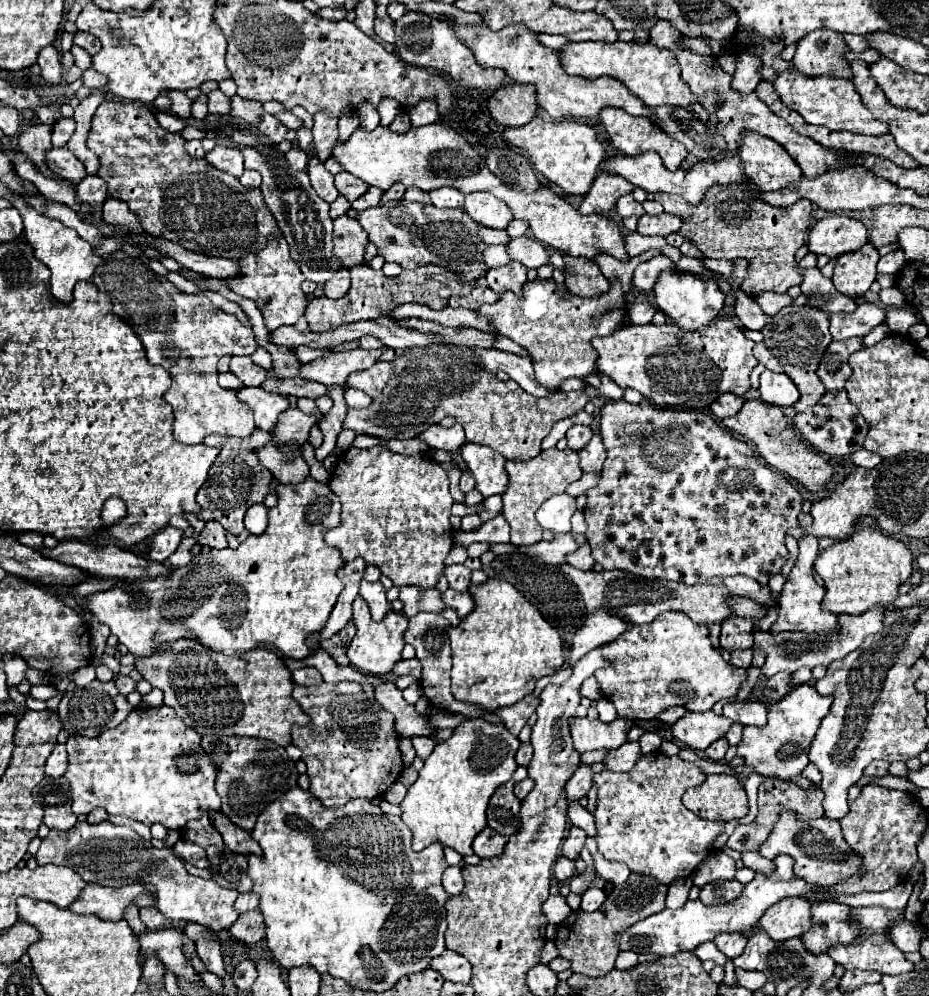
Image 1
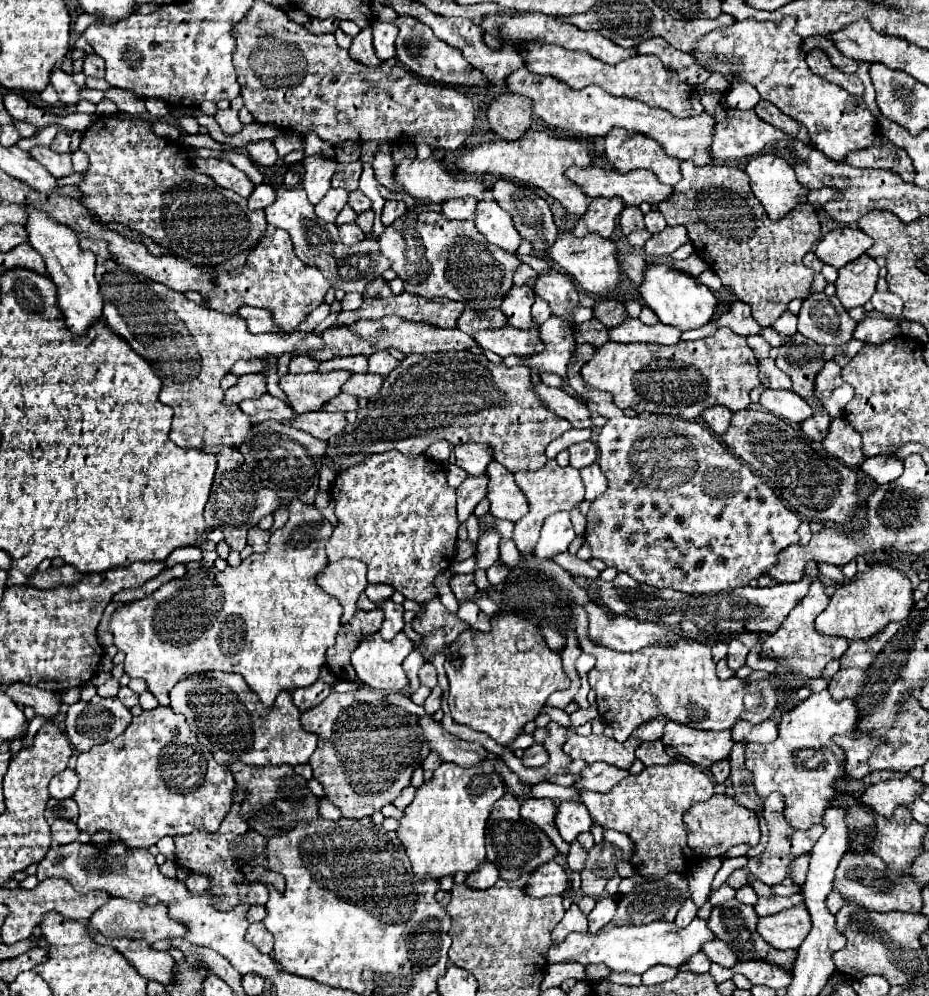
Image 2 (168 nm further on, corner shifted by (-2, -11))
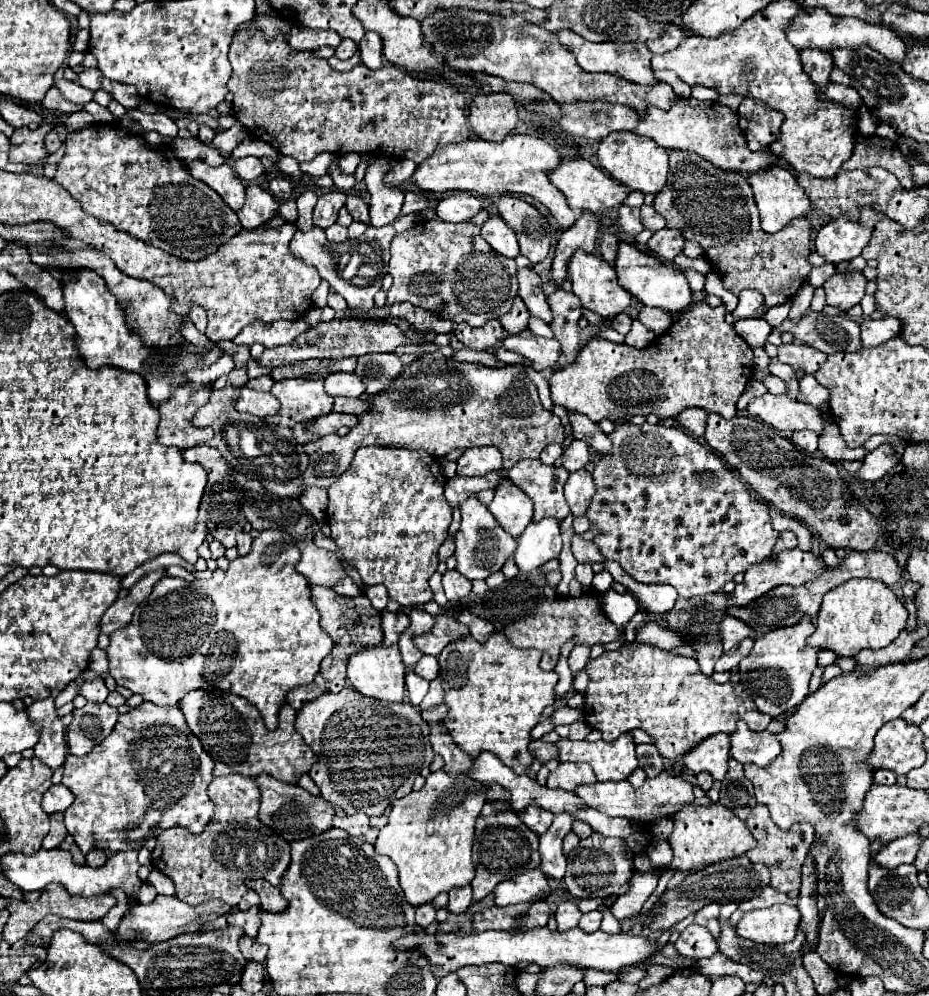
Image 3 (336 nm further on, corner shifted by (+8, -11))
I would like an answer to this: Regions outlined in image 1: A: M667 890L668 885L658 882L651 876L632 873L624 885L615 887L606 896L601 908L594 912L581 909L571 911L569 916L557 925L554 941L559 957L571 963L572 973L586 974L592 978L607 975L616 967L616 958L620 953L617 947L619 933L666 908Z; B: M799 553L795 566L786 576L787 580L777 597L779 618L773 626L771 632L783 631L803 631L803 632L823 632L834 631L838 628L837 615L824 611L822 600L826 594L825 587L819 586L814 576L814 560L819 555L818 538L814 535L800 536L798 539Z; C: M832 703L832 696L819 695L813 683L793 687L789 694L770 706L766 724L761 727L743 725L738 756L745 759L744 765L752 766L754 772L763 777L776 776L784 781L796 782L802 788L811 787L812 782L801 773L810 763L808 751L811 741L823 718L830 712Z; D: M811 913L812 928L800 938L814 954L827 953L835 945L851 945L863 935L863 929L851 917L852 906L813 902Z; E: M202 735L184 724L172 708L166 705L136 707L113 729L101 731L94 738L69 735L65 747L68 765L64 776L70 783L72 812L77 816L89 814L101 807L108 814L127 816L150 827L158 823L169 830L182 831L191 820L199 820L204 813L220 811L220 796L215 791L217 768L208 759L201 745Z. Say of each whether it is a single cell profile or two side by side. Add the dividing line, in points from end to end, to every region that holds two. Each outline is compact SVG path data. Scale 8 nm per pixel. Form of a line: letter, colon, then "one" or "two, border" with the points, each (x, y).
A: one
B: one
C: one
D: one
E: one

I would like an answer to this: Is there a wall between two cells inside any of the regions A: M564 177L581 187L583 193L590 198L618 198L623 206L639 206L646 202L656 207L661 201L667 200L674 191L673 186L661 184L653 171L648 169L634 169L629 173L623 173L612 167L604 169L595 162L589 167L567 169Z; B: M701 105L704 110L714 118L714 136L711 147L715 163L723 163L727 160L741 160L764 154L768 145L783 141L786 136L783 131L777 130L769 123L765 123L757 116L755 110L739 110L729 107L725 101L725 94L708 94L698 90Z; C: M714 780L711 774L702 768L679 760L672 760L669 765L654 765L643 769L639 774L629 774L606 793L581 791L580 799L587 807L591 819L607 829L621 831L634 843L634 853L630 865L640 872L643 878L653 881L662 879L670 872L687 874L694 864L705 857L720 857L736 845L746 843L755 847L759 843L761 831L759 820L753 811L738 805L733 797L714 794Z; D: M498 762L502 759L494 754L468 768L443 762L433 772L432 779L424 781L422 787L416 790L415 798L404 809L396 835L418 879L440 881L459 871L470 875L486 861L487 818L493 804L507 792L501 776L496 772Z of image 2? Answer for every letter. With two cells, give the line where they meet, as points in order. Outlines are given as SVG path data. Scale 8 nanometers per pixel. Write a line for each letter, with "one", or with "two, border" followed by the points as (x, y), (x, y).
A: one
B: one
C: two, border (713, 793), (709, 798), (695, 802), (682, 815), (687, 831), (686, 842), (700, 857)
D: one

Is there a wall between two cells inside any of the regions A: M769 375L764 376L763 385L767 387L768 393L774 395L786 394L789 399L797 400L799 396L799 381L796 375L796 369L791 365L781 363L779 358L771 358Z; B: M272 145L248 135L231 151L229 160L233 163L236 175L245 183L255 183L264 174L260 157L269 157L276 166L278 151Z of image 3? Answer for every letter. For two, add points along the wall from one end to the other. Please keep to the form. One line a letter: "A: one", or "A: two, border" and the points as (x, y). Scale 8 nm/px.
A: two, border (770, 374), (775, 374), (785, 383), (786, 393)
B: two, border (259, 159), (256, 156), (248, 155), (236, 158), (232, 162)

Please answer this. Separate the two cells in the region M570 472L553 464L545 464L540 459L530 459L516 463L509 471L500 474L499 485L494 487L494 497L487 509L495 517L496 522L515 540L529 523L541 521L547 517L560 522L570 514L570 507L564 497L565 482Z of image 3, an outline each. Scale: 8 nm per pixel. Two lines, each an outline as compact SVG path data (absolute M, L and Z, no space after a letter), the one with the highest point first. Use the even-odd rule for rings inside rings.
M530 459L516 463L505 474L531 499L534 506L532 522L547 517L561 522L570 514L570 507L564 497L564 486L570 472L563 466L557 469L553 464L545 464L540 459Z
M501 472L499 485L494 487L494 497L487 509L496 522L515 540L532 522L534 506L531 499Z

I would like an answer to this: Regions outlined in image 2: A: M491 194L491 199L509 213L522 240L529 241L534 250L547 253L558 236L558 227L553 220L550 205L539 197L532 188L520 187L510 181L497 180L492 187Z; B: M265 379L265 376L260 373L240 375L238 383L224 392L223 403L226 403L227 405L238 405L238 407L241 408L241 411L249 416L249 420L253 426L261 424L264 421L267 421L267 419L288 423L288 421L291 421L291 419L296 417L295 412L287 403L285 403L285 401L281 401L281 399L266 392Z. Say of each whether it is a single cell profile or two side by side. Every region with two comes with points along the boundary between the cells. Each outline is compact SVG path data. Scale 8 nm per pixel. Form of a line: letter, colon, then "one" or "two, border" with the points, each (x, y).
A: one
B: two, border (266, 392), (254, 399), (241, 400), (237, 404)

